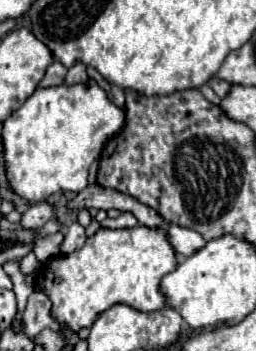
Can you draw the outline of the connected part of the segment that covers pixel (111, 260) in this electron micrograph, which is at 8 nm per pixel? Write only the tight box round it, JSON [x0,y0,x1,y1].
[35,226,175,332]

